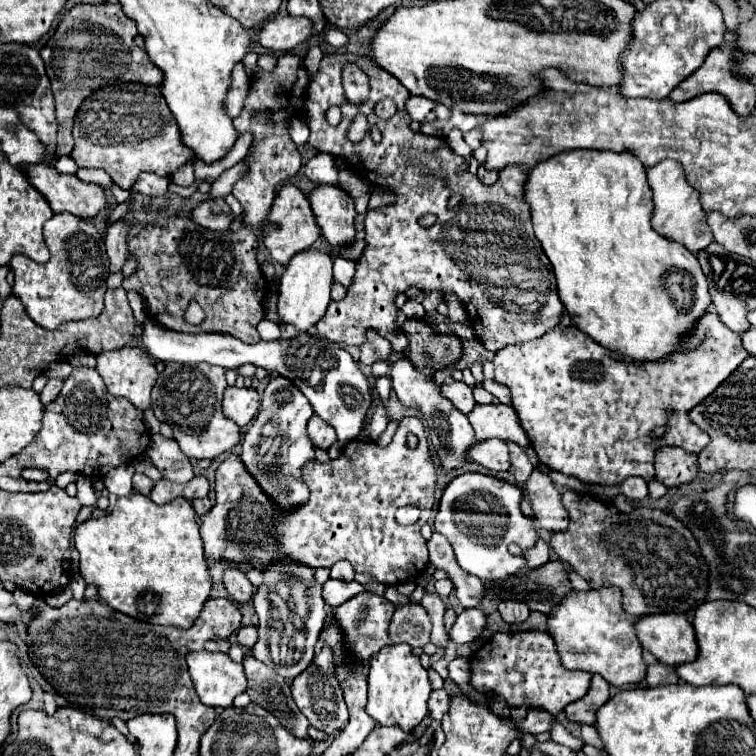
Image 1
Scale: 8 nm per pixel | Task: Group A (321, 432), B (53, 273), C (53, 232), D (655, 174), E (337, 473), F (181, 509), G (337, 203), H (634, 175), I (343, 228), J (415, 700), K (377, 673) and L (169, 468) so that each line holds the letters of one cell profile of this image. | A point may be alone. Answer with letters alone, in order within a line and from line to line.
A
B C
D
E
F
G I
H
J K
L

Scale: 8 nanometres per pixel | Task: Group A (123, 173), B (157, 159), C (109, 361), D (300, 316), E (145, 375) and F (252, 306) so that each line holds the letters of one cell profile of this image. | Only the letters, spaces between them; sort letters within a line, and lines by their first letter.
A B
C E
D
F

